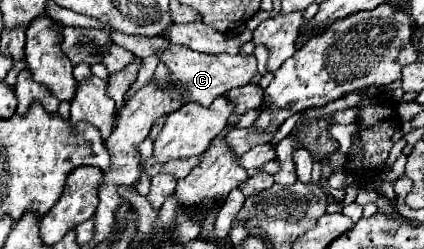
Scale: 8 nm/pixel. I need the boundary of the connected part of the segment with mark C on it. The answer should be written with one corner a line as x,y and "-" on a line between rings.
171,44
165,50
157,50
159,60
169,68
171,74
171,84
189,100
197,102
201,106
209,106
217,96
223,96
231,88
245,86
253,74
257,72
257,60
255,56
211,56
211,54
201,54
195,52
187,46
177,46

